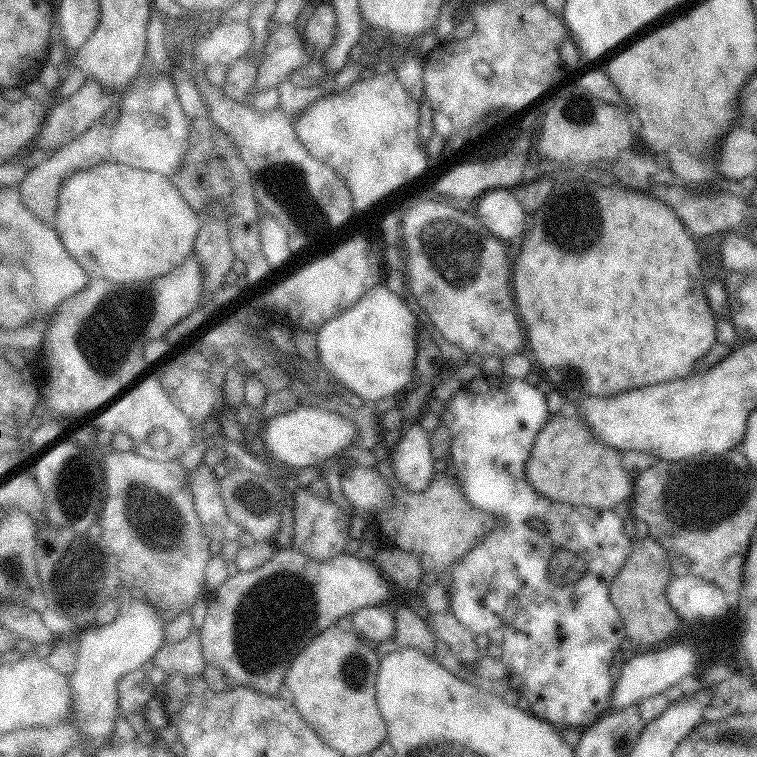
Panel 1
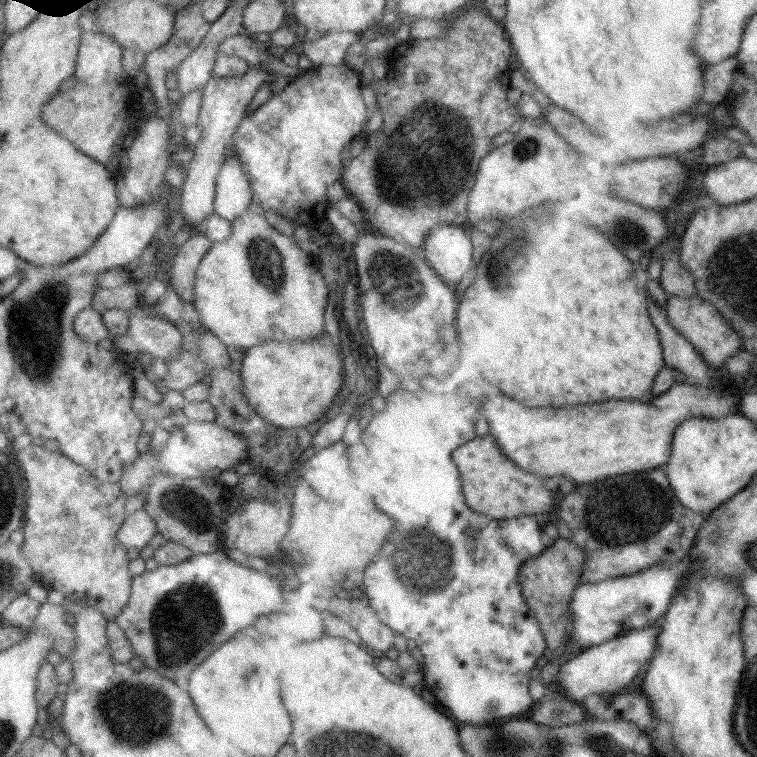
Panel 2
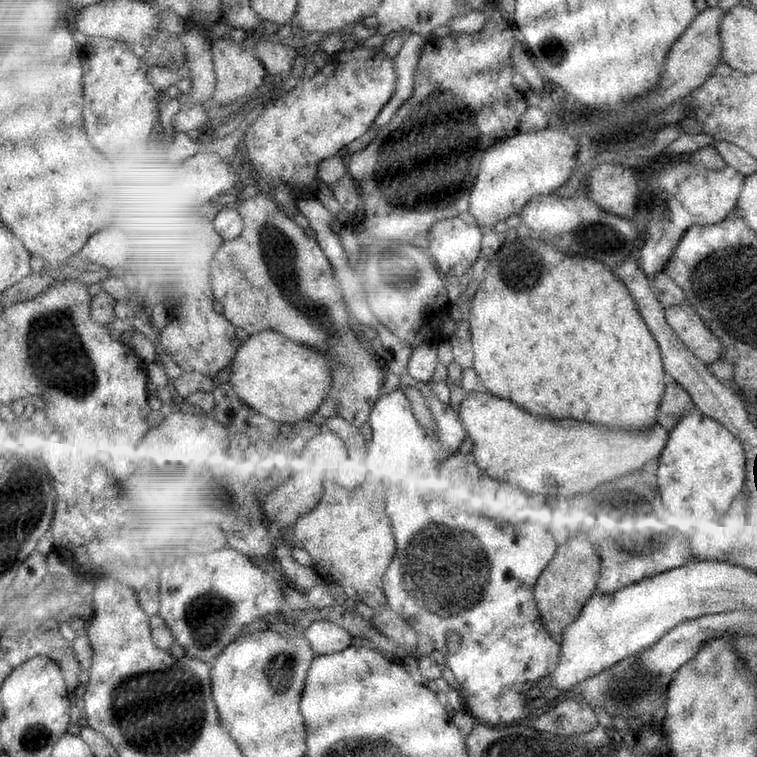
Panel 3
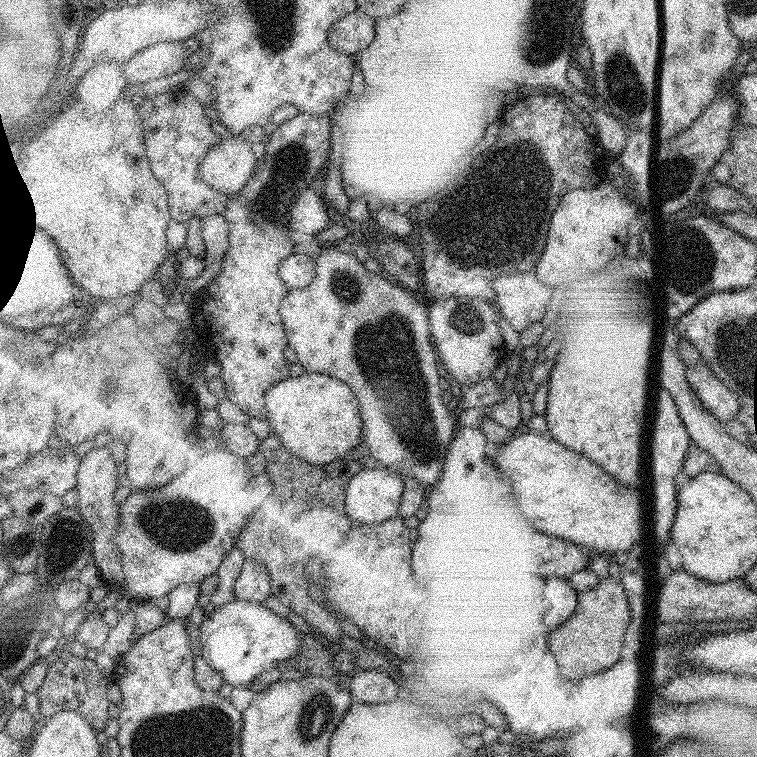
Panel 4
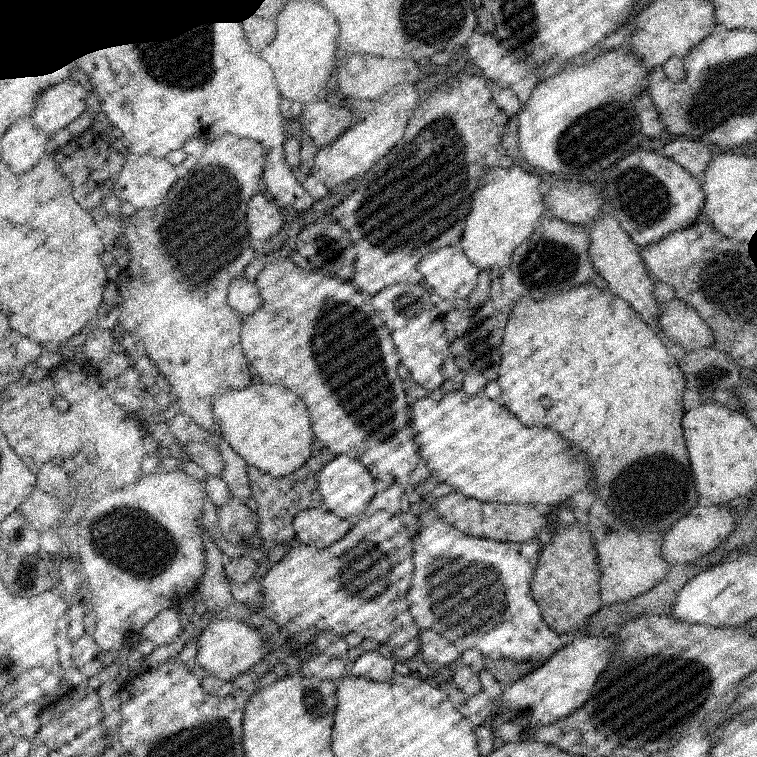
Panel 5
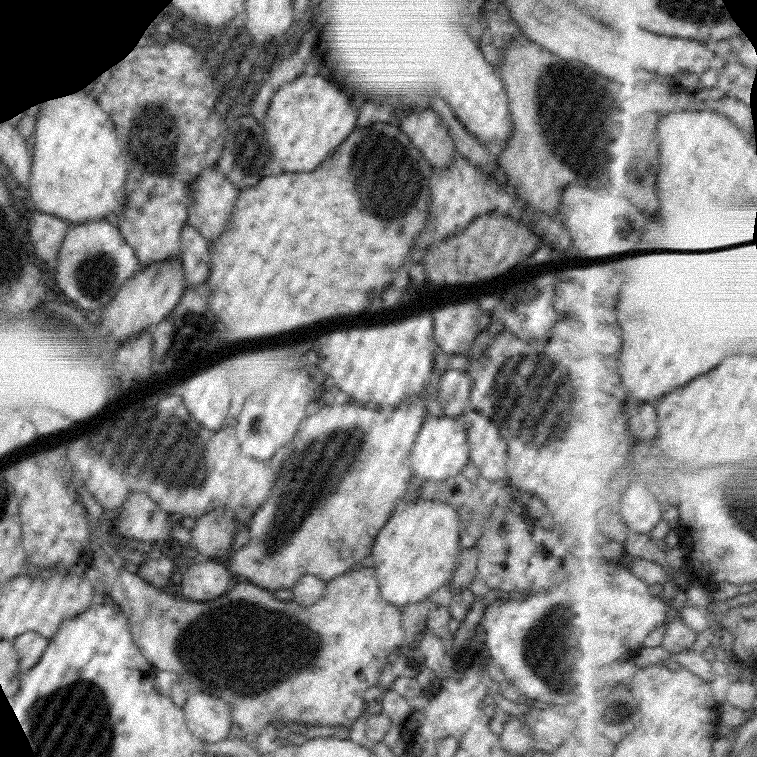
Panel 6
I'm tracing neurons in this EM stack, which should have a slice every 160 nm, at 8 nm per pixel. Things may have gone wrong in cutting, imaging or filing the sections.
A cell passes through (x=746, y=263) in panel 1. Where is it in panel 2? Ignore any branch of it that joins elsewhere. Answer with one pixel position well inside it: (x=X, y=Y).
(x=675, y=279)

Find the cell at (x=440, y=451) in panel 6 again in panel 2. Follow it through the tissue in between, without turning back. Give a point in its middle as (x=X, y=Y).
(x=330, y=474)

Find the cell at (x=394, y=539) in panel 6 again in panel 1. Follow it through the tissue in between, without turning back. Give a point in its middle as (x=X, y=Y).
(x=373, y=351)

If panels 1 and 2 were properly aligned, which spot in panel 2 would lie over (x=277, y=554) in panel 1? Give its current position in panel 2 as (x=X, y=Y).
(x=198, y=560)

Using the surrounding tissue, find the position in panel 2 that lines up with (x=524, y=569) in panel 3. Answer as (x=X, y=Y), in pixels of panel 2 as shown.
(x=500, y=560)

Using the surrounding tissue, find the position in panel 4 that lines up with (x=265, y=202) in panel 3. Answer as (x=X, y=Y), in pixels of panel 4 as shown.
(x=331, y=245)

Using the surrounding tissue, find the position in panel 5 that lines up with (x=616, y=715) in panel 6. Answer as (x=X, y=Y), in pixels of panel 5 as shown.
(x=29, y=572)

